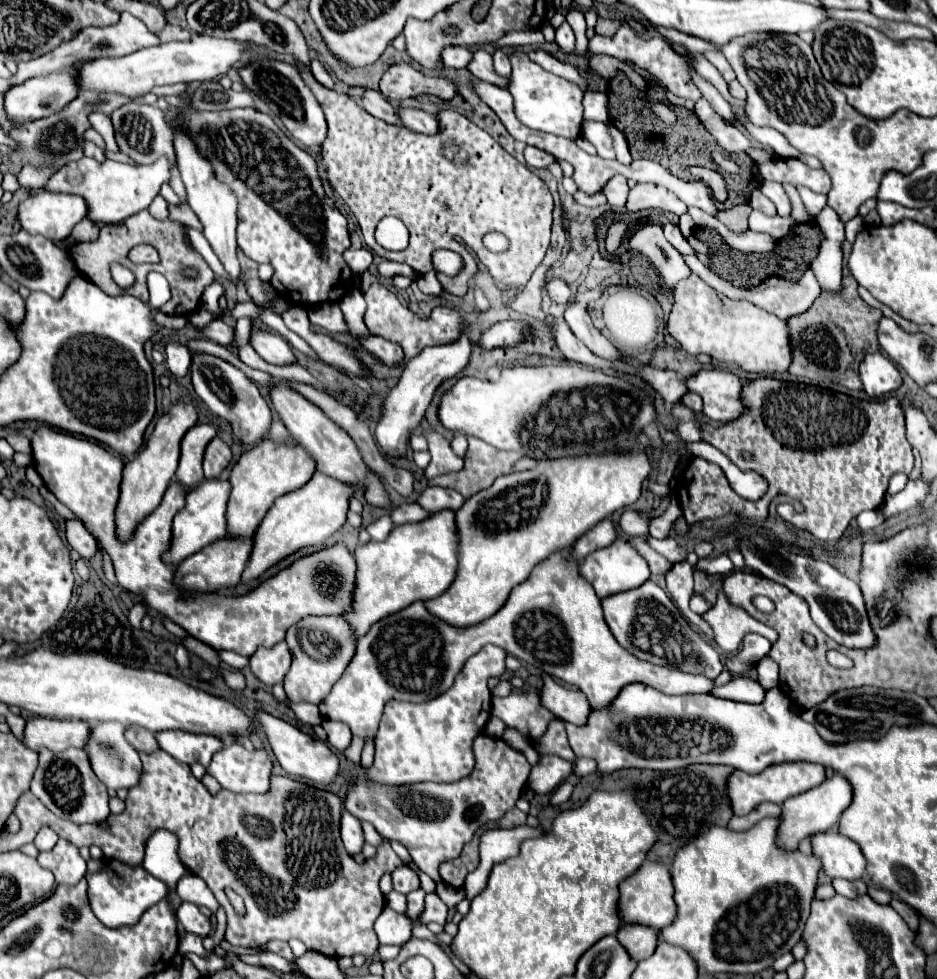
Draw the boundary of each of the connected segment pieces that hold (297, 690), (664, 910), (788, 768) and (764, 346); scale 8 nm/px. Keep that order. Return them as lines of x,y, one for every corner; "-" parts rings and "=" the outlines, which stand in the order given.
306,616
288,628
286,642
292,652
292,666
284,676
284,690
288,692
288,698
320,704
354,656
356,644
348,626
340,616
=
646,860
632,876
620,882
618,886
620,898
618,898
618,916
620,916
620,928
628,924
640,924
648,928
664,928
668,926
676,916
676,904
674,904
674,888
670,872
664,864
=
796,762
796,764
780,764
766,768
760,774
746,774
742,770
734,770
726,778
726,794
730,800
730,808
734,816
744,816
756,808
760,802
774,802
782,804
790,796
798,796
802,792
808,792
816,788
816,784
822,784
826,776
826,770
820,768
818,764
808,764
808,762
=
696,274
674,288
674,304
666,330
688,354
696,356
704,352
718,362
738,364
746,372
763,376
786,372
794,358
786,320
772,316
750,302
734,302
720,296
720,292
704,284

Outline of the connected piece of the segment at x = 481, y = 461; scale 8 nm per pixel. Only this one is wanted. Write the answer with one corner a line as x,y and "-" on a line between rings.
468,438
470,446
464,458
464,472
456,472
456,474
448,474
442,478
436,478
432,484
440,484
446,488
454,488
458,490
464,498
480,492
482,488
488,488
498,476
506,476
512,472
512,464
516,460
522,458
520,452
502,452
492,448
490,444
476,440
476,438

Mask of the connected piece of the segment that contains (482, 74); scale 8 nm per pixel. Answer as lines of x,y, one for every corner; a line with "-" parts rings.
482,48
474,50
474,56
468,64
468,70
482,82
490,82
496,86
508,86
508,80
500,80
500,76
496,76
496,72
492,68
492,56

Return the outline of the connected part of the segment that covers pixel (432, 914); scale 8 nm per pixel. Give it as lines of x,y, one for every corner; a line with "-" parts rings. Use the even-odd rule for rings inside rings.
428,892
426,894
426,908
424,908
424,914
420,916
420,920
424,924
428,924
428,922
444,924
447,922
446,914
448,914
448,906
440,900
440,896
436,892

